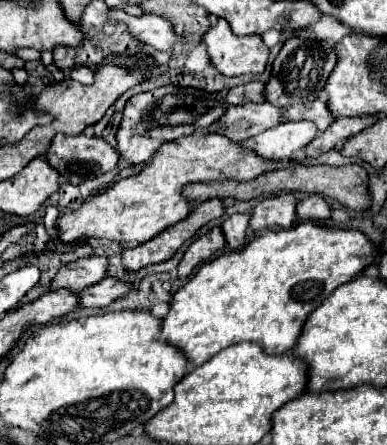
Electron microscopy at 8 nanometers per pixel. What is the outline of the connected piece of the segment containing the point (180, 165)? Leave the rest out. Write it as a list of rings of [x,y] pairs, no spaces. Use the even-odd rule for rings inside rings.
[[[209,133],[205,137],[181,137],[177,141],[161,145],[149,165],[139,175],[117,181],[113,187],[91,197],[83,203],[81,209],[61,215],[59,239],[65,243],[83,239],[83,237],[105,237],[123,241],[127,245],[137,245],[153,239],[157,233],[185,219],[193,203],[185,197],[183,187],[195,181],[221,181],[221,179],[239,179],[249,181],[259,177],[265,171],[277,169],[277,161],[261,161],[255,153],[245,153],[241,143],[231,143],[221,133]],[[237,169],[263,169],[263,171],[237,171]]]

